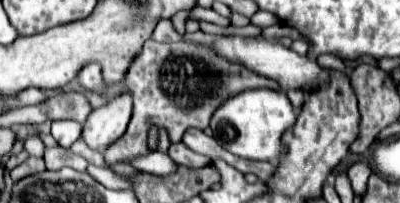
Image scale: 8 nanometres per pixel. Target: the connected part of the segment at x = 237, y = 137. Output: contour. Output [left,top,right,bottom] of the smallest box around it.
[211,89,297,161]

